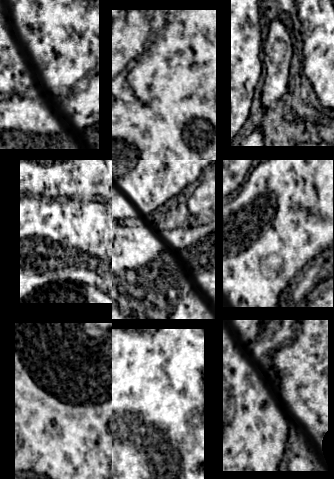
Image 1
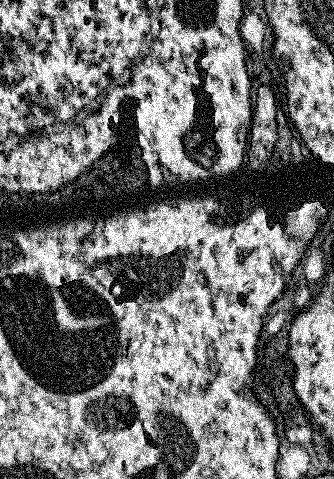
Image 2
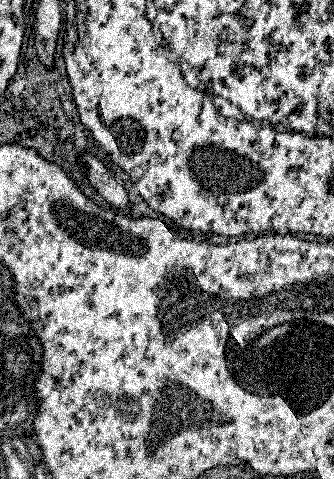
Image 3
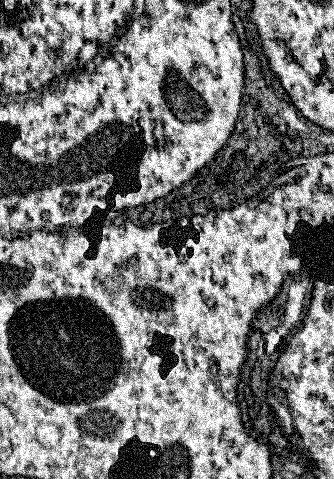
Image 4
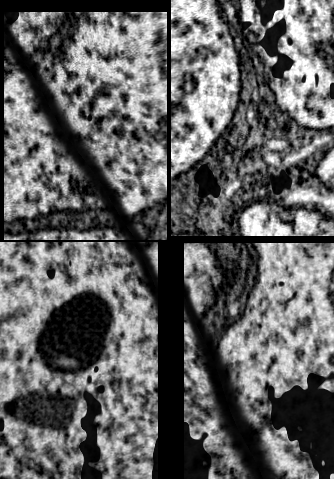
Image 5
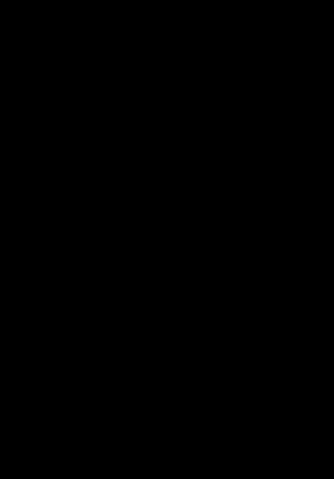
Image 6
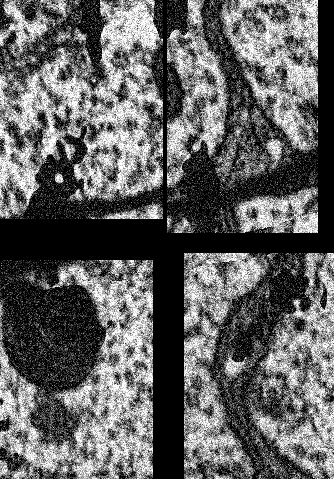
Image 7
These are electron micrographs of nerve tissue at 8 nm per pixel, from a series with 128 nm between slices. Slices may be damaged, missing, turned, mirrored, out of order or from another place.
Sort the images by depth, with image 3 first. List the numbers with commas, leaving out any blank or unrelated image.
3, 1, 2, 4, 7, 5

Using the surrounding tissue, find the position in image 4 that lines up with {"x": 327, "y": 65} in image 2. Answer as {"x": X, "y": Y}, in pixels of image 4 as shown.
{"x": 324, "y": 37}

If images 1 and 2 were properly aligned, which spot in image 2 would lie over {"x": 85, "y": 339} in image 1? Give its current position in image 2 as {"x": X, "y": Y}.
{"x": 68, "y": 317}

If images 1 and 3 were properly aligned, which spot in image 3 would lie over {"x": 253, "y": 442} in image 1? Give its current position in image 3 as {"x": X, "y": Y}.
{"x": 81, "y": 447}

